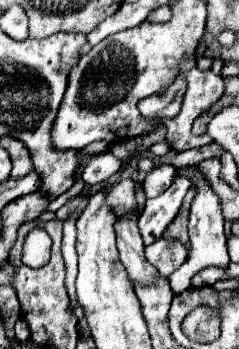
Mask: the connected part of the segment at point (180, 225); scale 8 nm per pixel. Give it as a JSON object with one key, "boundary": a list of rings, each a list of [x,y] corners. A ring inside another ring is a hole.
{"boundary":[[[190,190],[190,192],[186,194],[184,202],[182,202],[182,208],[180,208],[178,216],[172,220],[172,224],[166,228],[166,234],[164,234],[164,236],[182,240],[186,246],[188,246],[188,212],[190,212],[190,198],[192,198],[192,196],[194,196],[194,192]]]}

